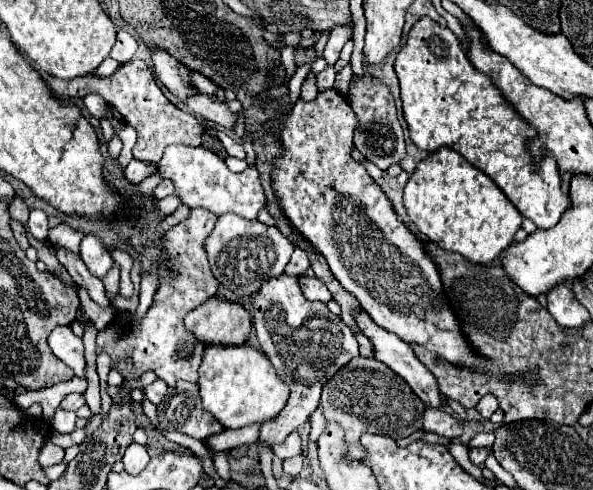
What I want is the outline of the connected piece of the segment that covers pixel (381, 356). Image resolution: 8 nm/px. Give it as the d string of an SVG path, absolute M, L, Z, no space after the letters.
M355 310L355 312L353 312L353 320L355 320L355 324L361 328L361 332L369 338L369 342L371 342L371 346L373 346L373 352L375 352L375 356L373 356L375 360L383 362L383 364L389 366L393 372L397 372L397 374L411 386L411 390L413 390L427 406L441 406L443 396L441 396L441 392L439 392L439 388L437 388L437 380L435 380L433 374L415 358L415 354L413 354L413 350L411 350L409 344L405 344L403 340L399 340L395 334L391 334L391 332L387 332L387 330L381 330L381 328L369 318L369 314L363 312L363 310Z

